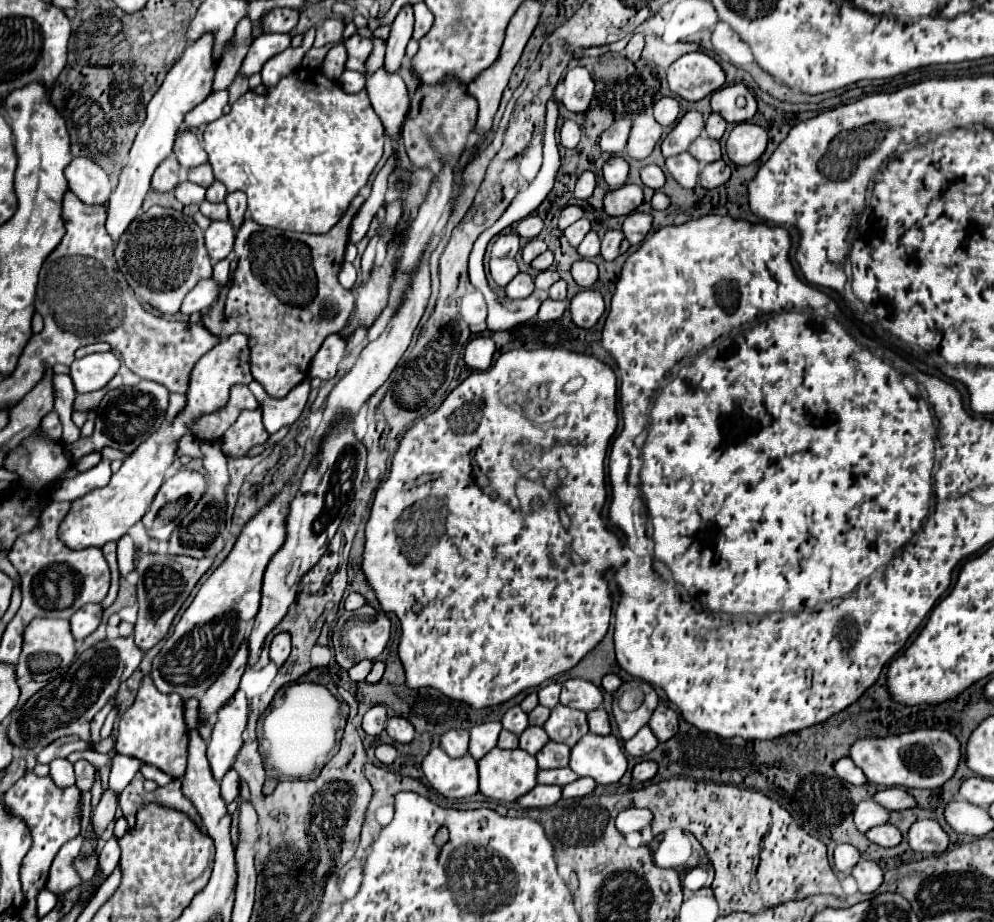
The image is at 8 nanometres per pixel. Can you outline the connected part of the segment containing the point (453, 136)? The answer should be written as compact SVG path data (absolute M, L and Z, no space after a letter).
M447 79L447 83L427 87L419 85L415 95L411 97L411 107L407 119L403 123L403 145L405 151L415 163L415 167L443 167L443 163L451 163L461 157L467 149L469 135L475 131L477 123L477 103L473 97L465 95L465 87L455 79Z

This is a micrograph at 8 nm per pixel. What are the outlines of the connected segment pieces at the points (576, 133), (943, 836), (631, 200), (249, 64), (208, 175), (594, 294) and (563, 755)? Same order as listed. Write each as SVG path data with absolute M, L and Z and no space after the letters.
M567 119L567 121L563 123L561 131L559 131L561 145L563 145L565 149L573 149L573 147L577 147L577 143L579 143L579 137L581 137L581 129L579 129L579 125L577 125L575 121Z
M933 819L915 821L907 833L907 841L913 851L919 853L941 853L947 849L949 837L941 825Z
M625 183L623 187L611 189L603 197L603 211L609 217L623 217L633 213L643 201L643 189L639 185Z
M267 33L267 35L259 35L259 39L253 41L253 45L243 61L243 67L241 67L241 73L251 75L251 79L249 79L251 89L255 89L257 85L263 83L261 75L257 73L257 71L261 71L263 63L267 59L271 59L273 55L285 51L291 45L291 39L289 34Z
M205 163L205 165L201 165L201 167L191 169L191 171L187 173L187 179L189 179L191 183L201 185L201 187L209 187L209 185L215 181L215 175L213 175L213 171L211 171L211 165Z
M581 291L571 299L571 319L577 327L591 329L605 311L605 303L599 291Z
M549 741L539 753L537 753L537 763L539 769L557 769L557 767L567 767L569 763L569 747L565 743L555 743Z

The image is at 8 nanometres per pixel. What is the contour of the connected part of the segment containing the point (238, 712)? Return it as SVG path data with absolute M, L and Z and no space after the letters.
M241 689L217 713L213 737L207 745L207 759L215 781L221 781L235 763L235 757L241 749L241 733L247 723L247 713L249 707Z

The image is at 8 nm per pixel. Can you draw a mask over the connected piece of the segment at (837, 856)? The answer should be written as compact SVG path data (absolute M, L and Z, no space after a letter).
M837 845L835 847L835 851L833 851L833 863L835 863L835 867L839 869L839 871L843 871L843 873L849 873L851 871L851 867L857 863L861 859L861 855L859 855L859 851L853 847L853 845Z

